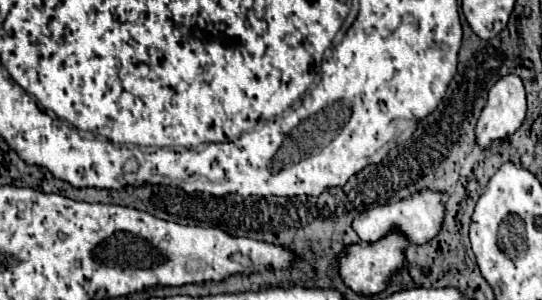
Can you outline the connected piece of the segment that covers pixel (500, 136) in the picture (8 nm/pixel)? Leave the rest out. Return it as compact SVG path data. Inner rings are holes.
M514 74L500 78L486 102L486 110L482 110L476 124L476 144L486 150L494 144L494 140L506 140L512 136L526 116L526 94L522 80Z

